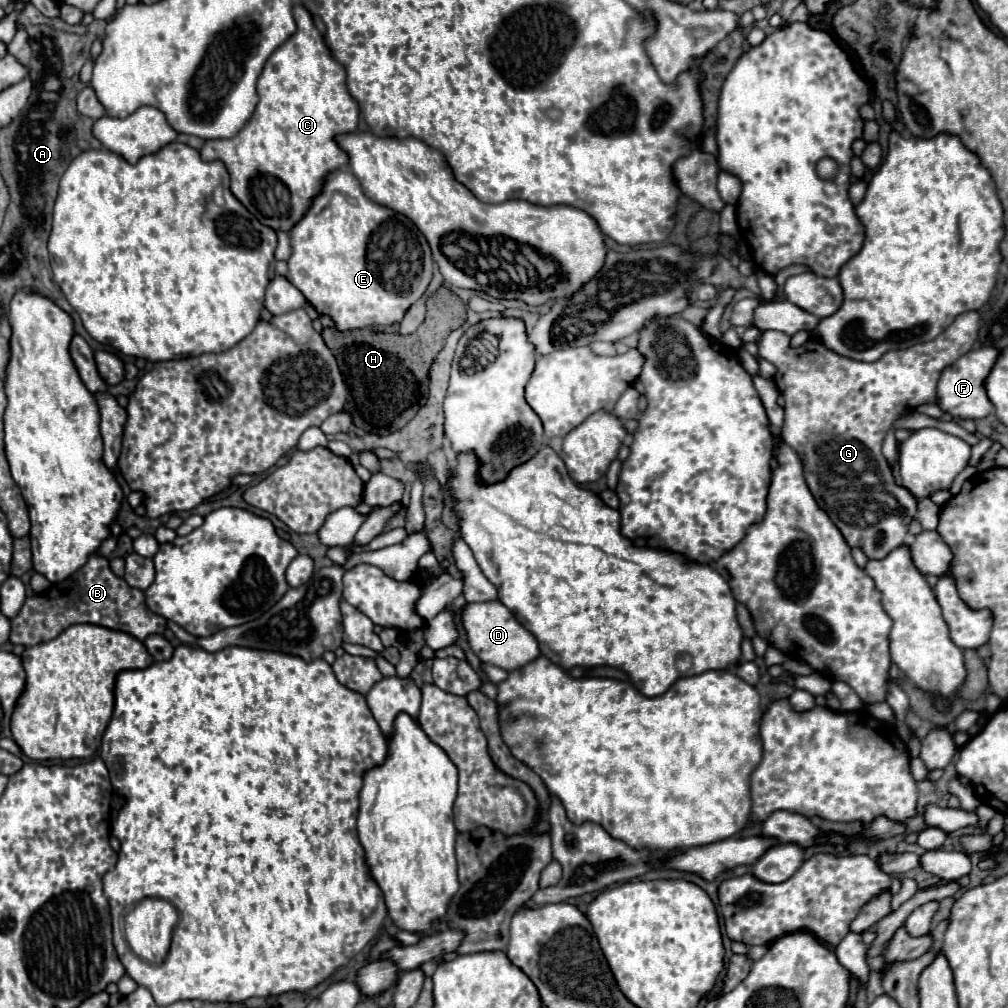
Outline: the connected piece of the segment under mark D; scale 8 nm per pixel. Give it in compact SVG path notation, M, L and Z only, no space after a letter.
M500 601L466 603L464 611L462 611L462 627L466 631L466 637L468 637L472 651L480 657L480 661L496 665L504 671L520 669L540 655L536 637L530 631L526 631L516 621L512 611L508 611L508 607L504 607Z

